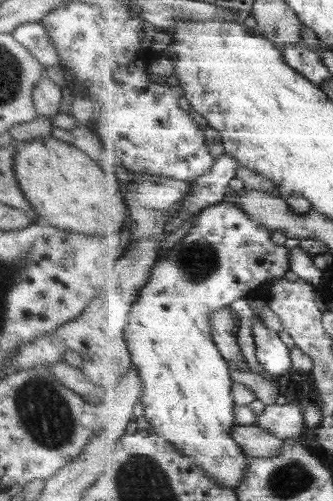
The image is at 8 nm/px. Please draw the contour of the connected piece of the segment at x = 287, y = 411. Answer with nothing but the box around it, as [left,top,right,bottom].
[257,404,306,441]

